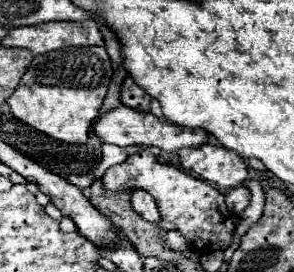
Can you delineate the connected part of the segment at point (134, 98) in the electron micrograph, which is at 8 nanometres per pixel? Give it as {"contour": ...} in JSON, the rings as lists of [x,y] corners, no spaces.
{"contour":[[[126,77],[122,83],[120,101],[136,111],[150,111],[150,95],[146,95],[146,91],[142,91],[130,77]]]}

